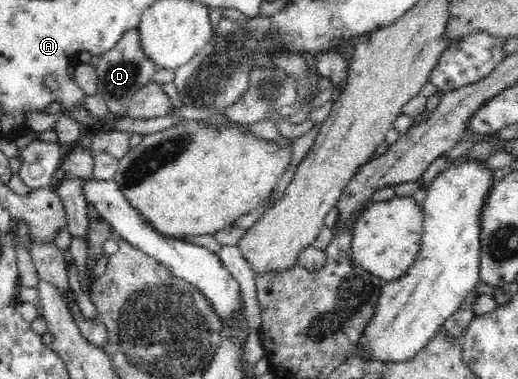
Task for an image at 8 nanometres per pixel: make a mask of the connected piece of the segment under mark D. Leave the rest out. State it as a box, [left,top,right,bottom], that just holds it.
[95,29,158,117]

